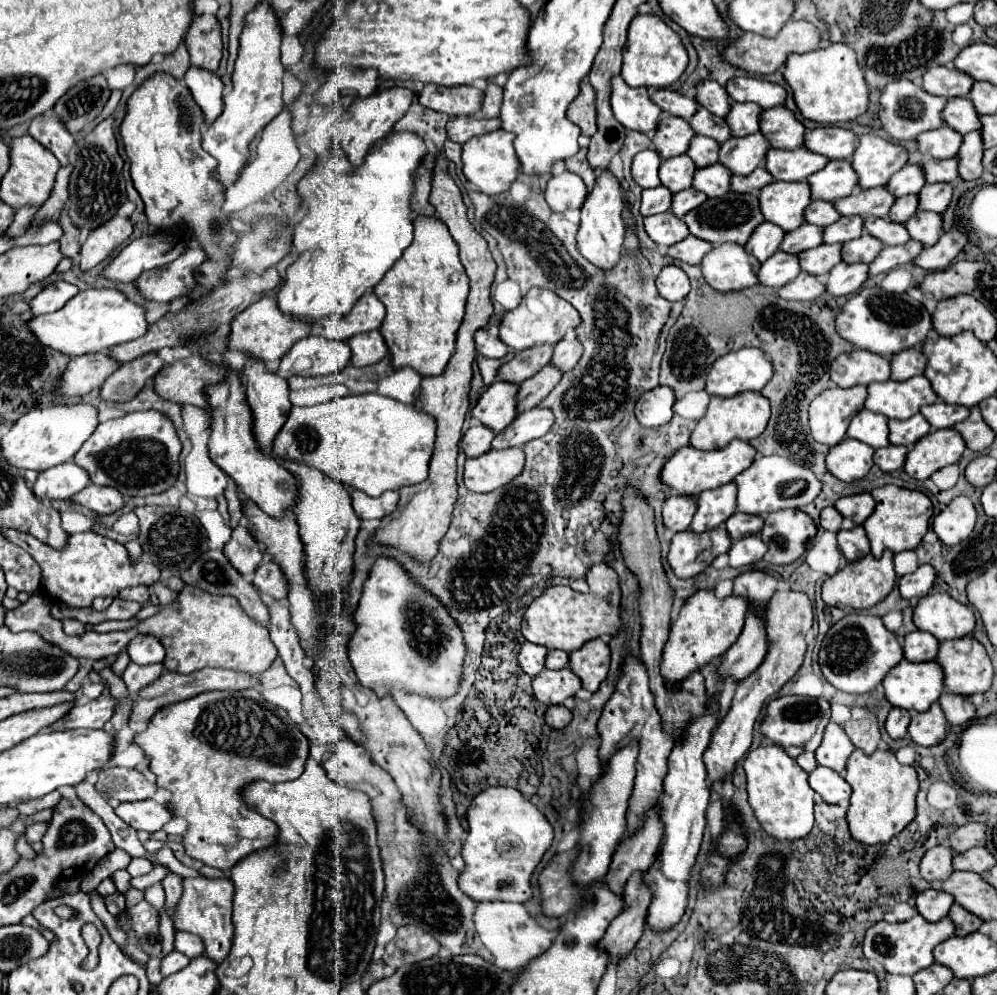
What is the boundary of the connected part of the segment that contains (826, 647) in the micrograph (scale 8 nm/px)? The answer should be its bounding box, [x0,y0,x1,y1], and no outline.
[820,613,902,693]

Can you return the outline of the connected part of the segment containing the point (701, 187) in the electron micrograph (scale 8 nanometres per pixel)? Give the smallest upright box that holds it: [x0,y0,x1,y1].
[694,163,732,197]

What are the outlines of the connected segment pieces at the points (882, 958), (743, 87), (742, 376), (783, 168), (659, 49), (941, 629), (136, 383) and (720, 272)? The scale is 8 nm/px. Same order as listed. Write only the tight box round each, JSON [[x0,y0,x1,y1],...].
[[864,915,956,975],[726,77,786,109],[706,349,772,397],[764,147,830,181],[622,13,688,87],[914,593,976,641],[100,353,162,401],[702,243,760,293]]

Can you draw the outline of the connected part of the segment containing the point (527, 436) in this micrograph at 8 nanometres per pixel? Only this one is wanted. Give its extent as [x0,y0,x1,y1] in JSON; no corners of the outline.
[492,407,554,449]

